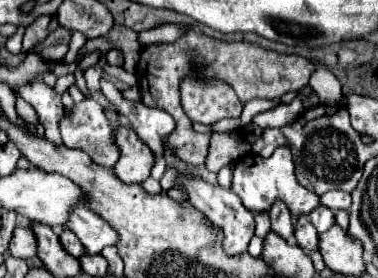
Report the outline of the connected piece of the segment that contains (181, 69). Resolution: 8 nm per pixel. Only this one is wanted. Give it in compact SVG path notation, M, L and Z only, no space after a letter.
M186 29L184 35L174 43L150 45L142 49L140 61L136 65L136 77L142 89L142 103L148 107L158 107L174 117L176 131L168 137L168 141L176 157L180 157L190 165L204 165L210 145L210 133L192 131L192 123L180 105L182 77L186 77L188 73L200 73L206 79L220 77L234 87L240 101L250 101L250 99L280 99L288 91L298 93L302 87L308 85L308 79L314 69L316 69L314 63L300 55L284 55L268 51L246 41L232 41L232 43L218 41L204 35L200 29Z

